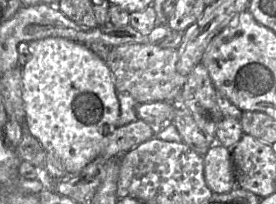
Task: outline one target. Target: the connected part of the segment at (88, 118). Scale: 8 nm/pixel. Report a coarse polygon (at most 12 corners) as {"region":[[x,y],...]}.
{"region":[[29,43],[25,122],[69,175],[100,156],[120,104],[105,60]]}

